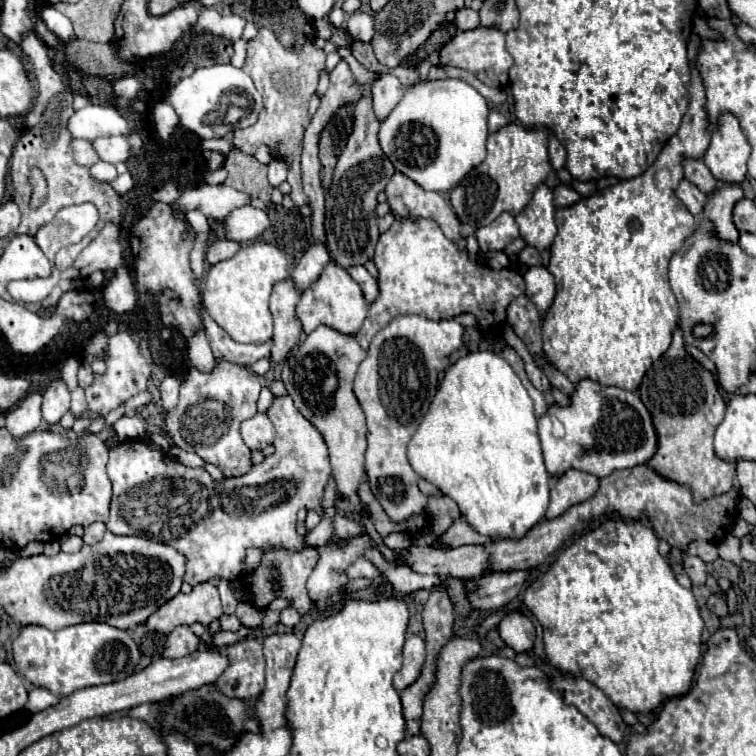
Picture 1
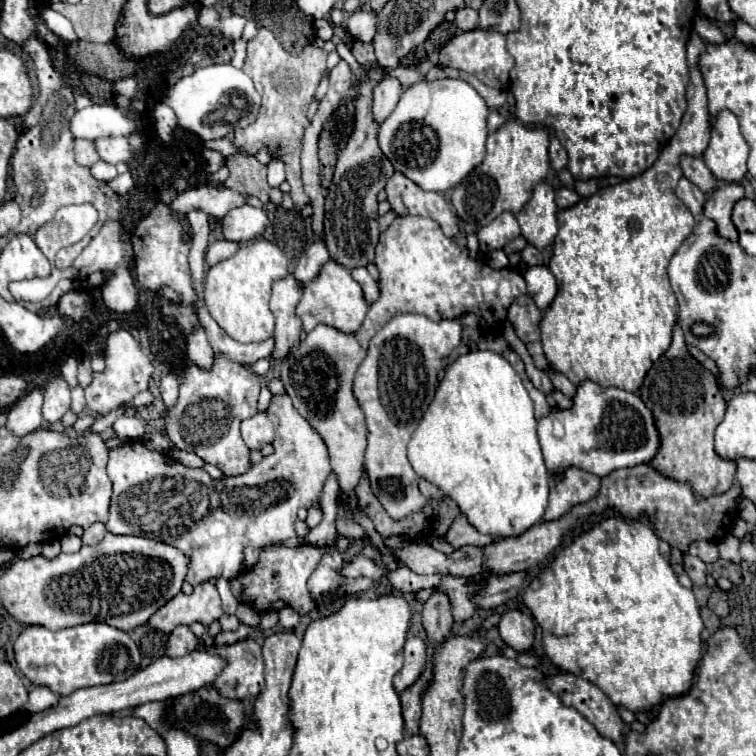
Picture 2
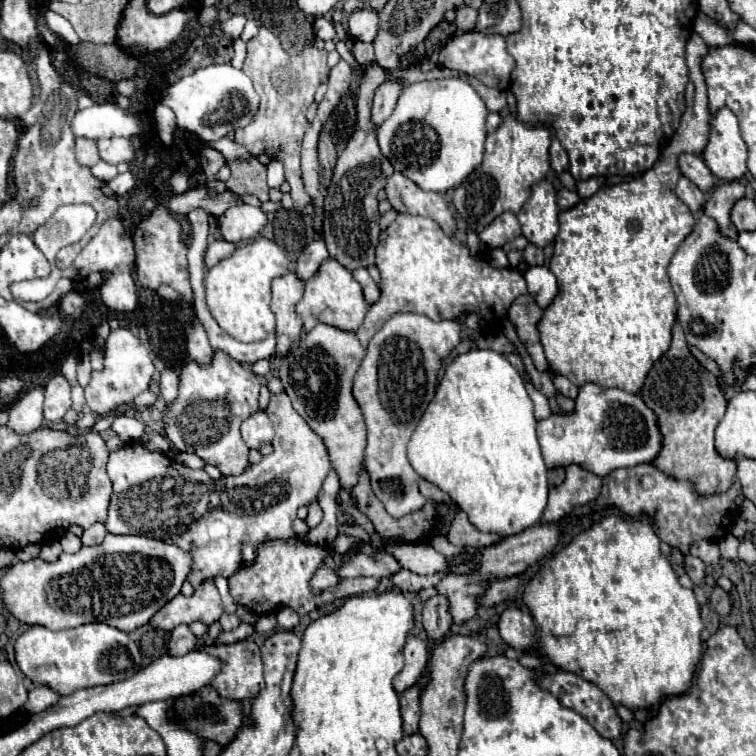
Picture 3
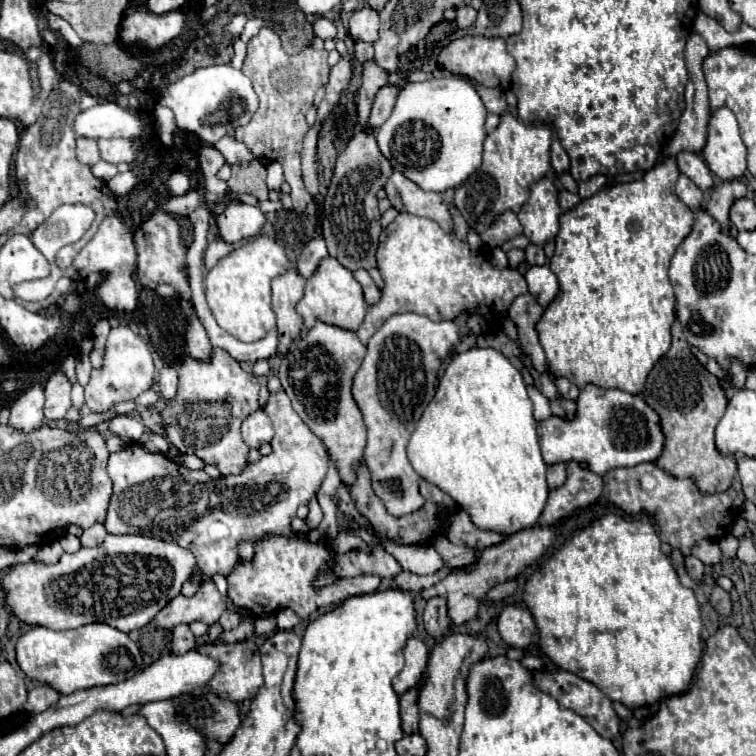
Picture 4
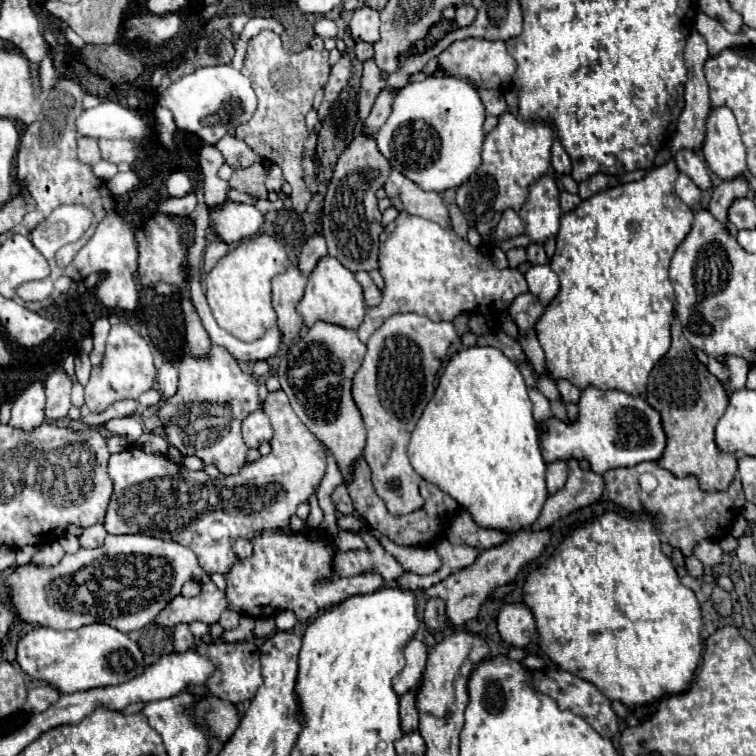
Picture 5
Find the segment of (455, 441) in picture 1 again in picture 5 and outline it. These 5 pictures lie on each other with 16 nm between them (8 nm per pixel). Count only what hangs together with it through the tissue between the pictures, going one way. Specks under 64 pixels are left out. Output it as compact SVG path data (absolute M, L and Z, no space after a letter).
M470 346L466 350L460 350L456 352L450 362L446 364L442 376L440 376L440 382L438 382L438 388L434 392L434 398L428 402L428 406L424 408L414 432L412 432L412 438L410 438L410 444L408 444L408 458L410 458L410 464L414 466L414 470L430 484L436 484L442 492L450 494L454 500L460 500L460 504L464 504L466 512L474 518L474 522L478 522L482 528L494 528L494 530L502 530L502 532L516 532L516 530L522 530L524 526L530 526L544 502L546 502L546 482L544 482L544 472L546 472L546 462L542 460L542 454L540 454L540 446L538 446L538 430L536 430L536 422L532 418L532 402L528 398L528 388L526 388L526 382L524 382L524 376L520 374L518 366L498 348L494 346Z

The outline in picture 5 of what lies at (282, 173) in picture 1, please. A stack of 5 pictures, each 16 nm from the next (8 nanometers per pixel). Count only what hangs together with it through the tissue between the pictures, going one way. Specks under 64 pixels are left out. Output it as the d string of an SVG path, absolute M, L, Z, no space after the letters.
M274 164L274 168L276 168L276 172L270 172L268 178L266 178L266 188L268 188L268 192L272 192L272 190L280 192L280 188L282 188L282 184L284 184L284 178L282 178L280 168L278 168L276 164Z

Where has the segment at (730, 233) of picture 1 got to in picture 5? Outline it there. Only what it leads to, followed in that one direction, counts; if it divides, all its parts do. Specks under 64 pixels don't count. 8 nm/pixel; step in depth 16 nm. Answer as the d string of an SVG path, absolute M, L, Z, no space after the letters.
M732 178L732 180L722 180L716 190L712 192L712 200L708 204L708 210L718 218L724 220L724 212L728 206L736 200L748 194L748 182L744 178Z

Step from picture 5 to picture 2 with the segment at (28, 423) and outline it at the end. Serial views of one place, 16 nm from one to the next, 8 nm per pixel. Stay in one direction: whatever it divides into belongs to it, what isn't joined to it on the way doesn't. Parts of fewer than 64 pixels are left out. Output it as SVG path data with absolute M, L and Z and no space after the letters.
M34 388L34 390L26 392L8 410L6 426L18 436L24 436L24 434L30 434L30 432L38 430L42 426L42 420L44 420L42 418L42 402L44 402L44 396L42 396L40 388Z

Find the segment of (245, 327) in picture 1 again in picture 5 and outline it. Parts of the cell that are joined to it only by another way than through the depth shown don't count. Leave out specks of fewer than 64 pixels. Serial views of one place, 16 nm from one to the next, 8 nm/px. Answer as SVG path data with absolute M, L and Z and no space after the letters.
M258 234L242 240L236 248L228 250L224 258L206 274L206 300L220 328L236 336L238 340L258 340L272 324L276 324L276 312L272 308L270 280L290 266L284 246L270 234Z

